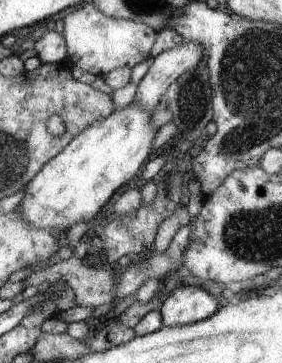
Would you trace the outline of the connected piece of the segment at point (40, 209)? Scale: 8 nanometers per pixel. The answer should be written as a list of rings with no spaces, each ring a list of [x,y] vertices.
[[[130,102],[126,108],[114,110],[113,114],[106,118],[98,118],[97,122],[82,130],[78,137],[66,146],[62,153],[53,159],[41,170],[24,189],[24,198],[17,206],[22,210],[24,218],[28,222],[34,222],[34,226],[41,228],[54,228],[54,230],[66,230],[74,226],[76,222],[90,222],[100,214],[100,210],[106,206],[106,202],[128,182],[134,178],[134,174],[142,168],[144,160],[150,154],[150,146],[156,134],[156,128],[152,122],[154,112],[146,112],[138,108],[134,102]]]

